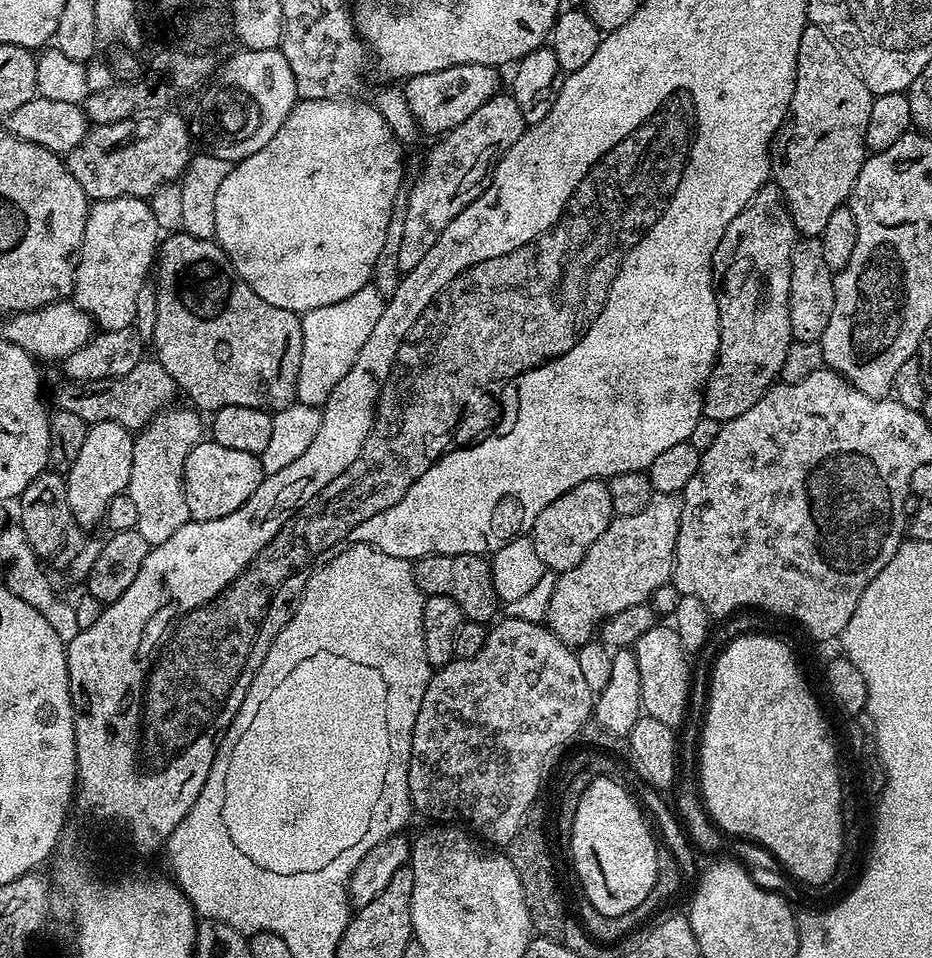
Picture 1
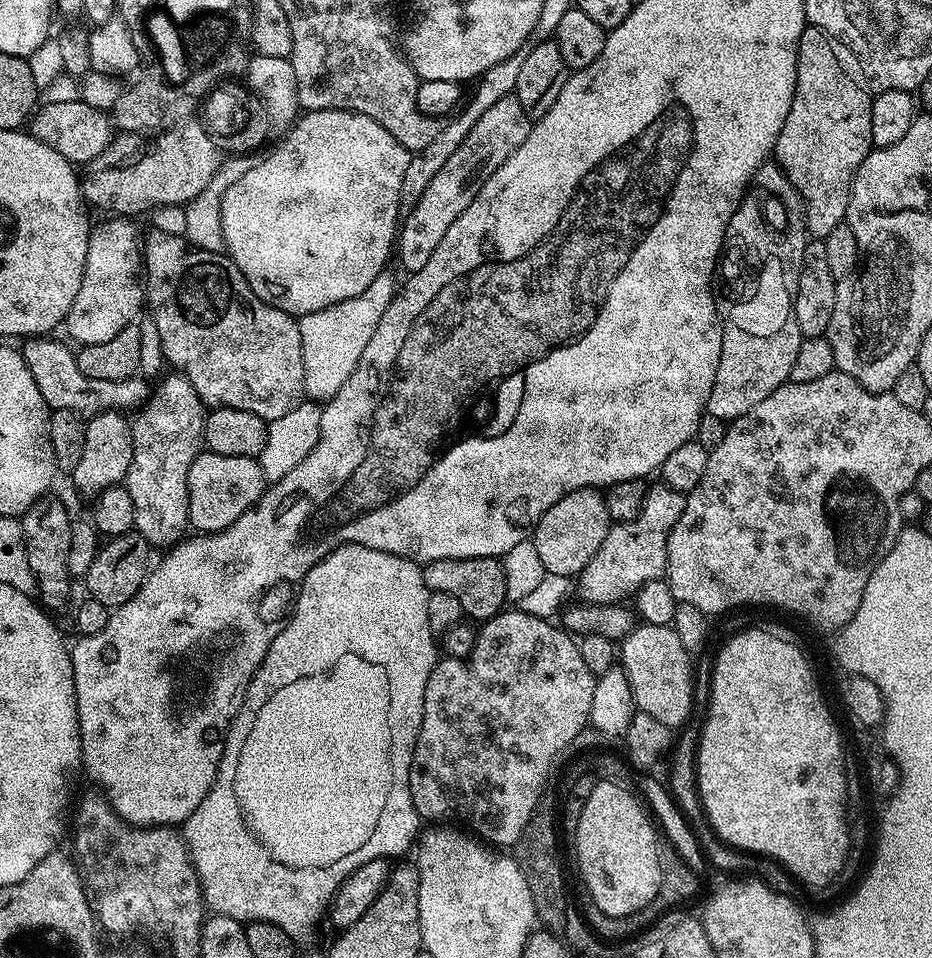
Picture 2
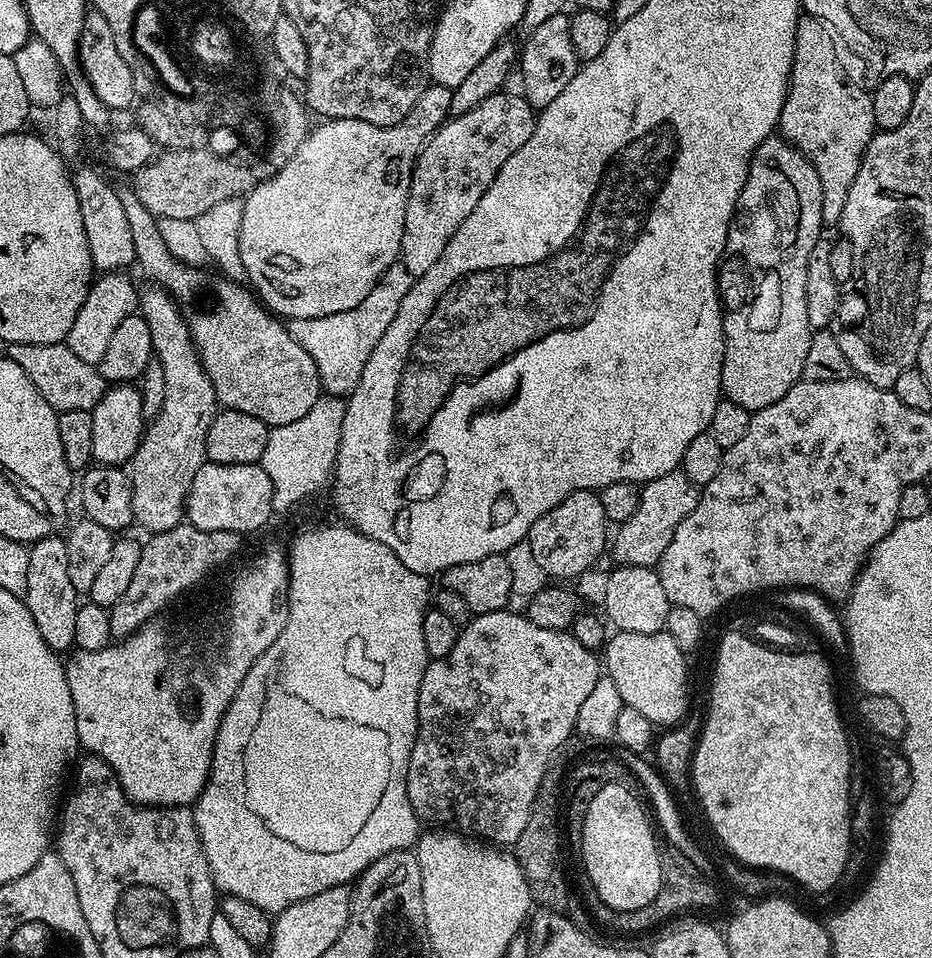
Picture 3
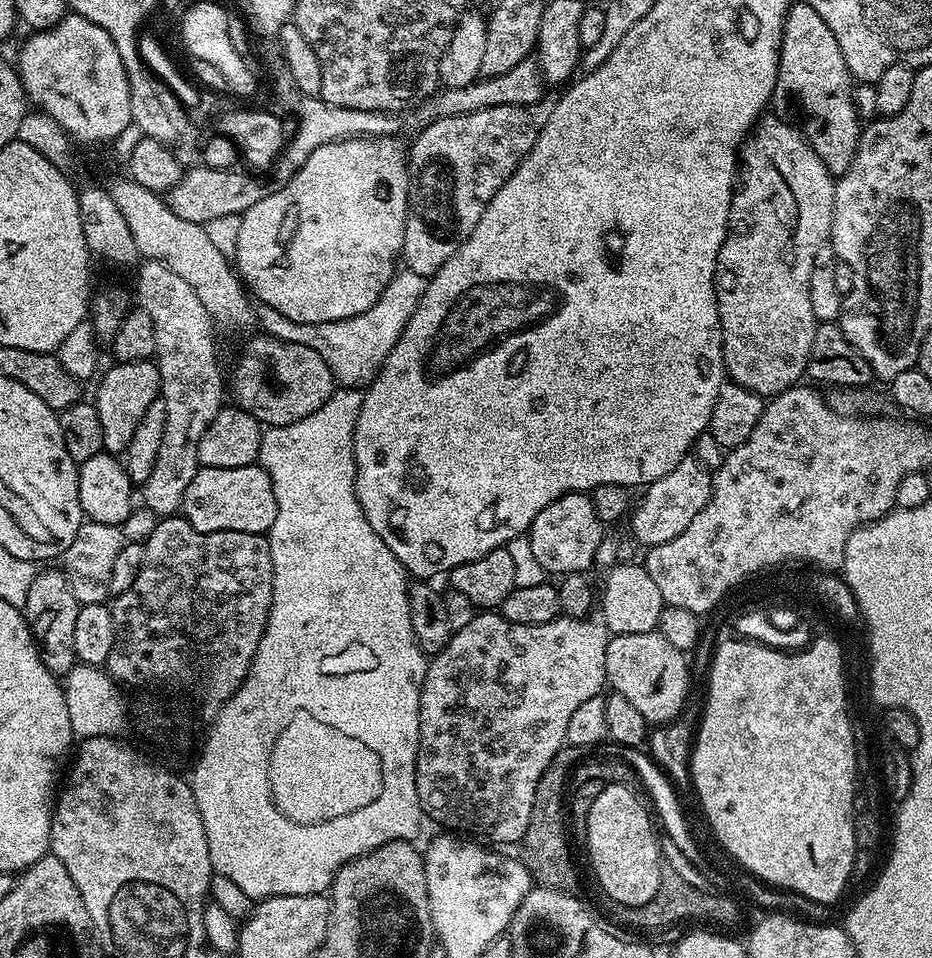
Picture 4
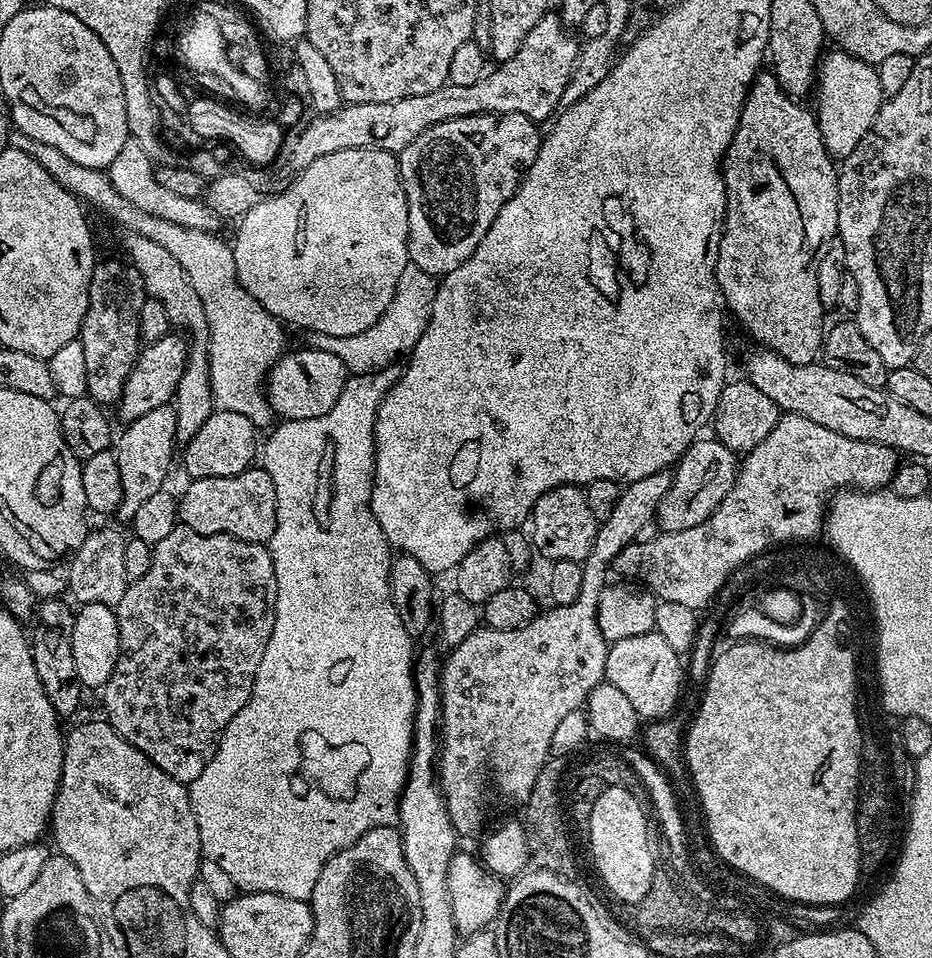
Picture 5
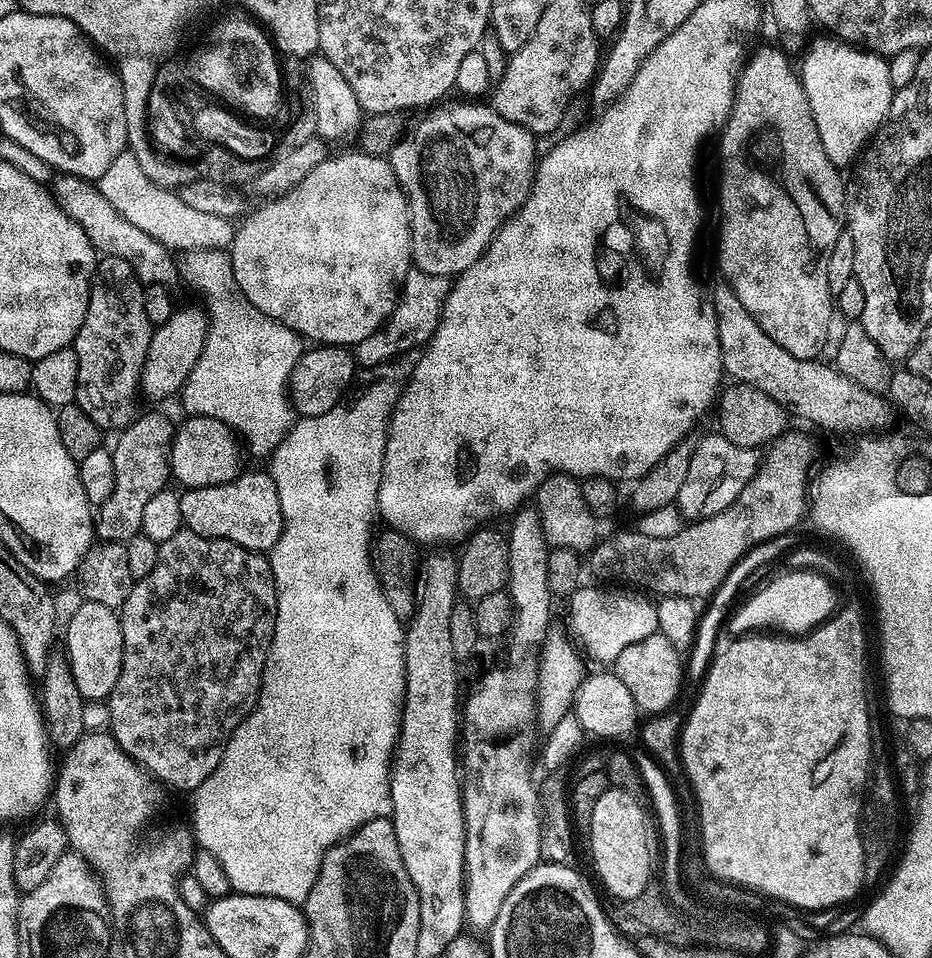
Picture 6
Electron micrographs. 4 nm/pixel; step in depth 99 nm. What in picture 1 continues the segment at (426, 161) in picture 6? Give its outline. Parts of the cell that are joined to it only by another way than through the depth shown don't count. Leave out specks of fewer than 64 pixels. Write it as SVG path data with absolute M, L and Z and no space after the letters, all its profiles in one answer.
M497 94L479 106L464 122L437 139L440 141L429 150L428 157L424 160L424 169L417 174L416 181L407 189L409 206L406 226L403 231L402 247L396 255L396 264L401 273L414 270L414 266L418 266L422 258L426 258L430 246L438 242L442 230L446 230L446 226L450 226L450 222L454 222L454 218L458 218L458 214L462 214L462 210L466 210L466 206L470 206L470 202L474 202L474 198L478 198L478 194L484 191L484 185L491 177L496 163L510 150L510 146L514 146L514 142L518 142L525 127L522 110L518 110L518 102L514 102L511 94Z

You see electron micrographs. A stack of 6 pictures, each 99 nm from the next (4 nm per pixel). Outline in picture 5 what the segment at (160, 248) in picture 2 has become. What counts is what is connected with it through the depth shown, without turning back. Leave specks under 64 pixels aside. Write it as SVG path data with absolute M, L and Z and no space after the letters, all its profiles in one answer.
M307 346L301 348L301 352L285 351L268 372L266 399L281 421L318 418L318 414L326 414L326 410L338 402L338 394L342 394L342 386L346 386L350 375L334 354Z

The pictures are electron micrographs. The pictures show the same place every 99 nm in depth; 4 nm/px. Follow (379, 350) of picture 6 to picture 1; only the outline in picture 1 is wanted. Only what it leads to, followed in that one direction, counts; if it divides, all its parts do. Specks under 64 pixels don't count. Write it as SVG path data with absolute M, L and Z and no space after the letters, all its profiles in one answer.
M370 282L358 290L358 294L350 294L350 298L342 298L342 302L334 302L331 306L318 306L318 310L310 310L300 316L302 326L302 362L298 370L296 383L296 400L311 408L320 408L334 394L334 386L346 378L350 366L358 358L358 350L366 346L366 338L370 338L374 326L378 326L378 318L382 318L382 310L386 303L385 296Z

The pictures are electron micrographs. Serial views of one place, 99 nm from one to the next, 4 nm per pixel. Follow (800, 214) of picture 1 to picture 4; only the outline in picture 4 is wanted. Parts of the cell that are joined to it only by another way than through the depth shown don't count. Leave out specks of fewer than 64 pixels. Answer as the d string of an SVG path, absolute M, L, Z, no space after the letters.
M794 2L788 7L772 104L781 117L799 121L810 146L833 177L839 178L850 162L854 162L862 131L862 117L854 95L854 77L846 66L846 58L842 58L838 38L834 38L830 26L822 22L814 6Z

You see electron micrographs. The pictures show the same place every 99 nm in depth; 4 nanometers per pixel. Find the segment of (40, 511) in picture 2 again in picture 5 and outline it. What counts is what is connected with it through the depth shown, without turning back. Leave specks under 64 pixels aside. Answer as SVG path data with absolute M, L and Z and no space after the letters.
M41 599L37 603L34 620L40 625L36 628L36 637L31 637L34 670L38 670L38 682L42 682L42 690L46 690L46 698L50 698L50 706L54 706L57 716L67 718L80 708L80 692L82 685L74 670L74 654L72 653L72 627L74 612L63 604L64 600Z

